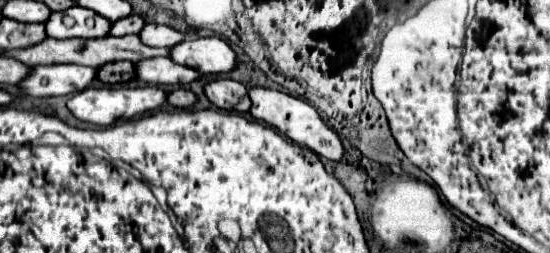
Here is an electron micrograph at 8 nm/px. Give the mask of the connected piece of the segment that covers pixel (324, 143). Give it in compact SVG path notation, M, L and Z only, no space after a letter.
M262 86L248 88L248 94L250 94L250 100L252 100L250 114L256 120L262 120L262 122L274 126L282 136L290 138L292 142L296 142L300 146L310 148L318 156L324 156L328 160L340 160L342 158L344 148L342 148L342 142L340 142L340 136L324 124L324 120L320 118L320 114L316 112L314 106L310 106L308 102L304 102L296 96L290 96L286 92L270 90L270 88L262 88Z

